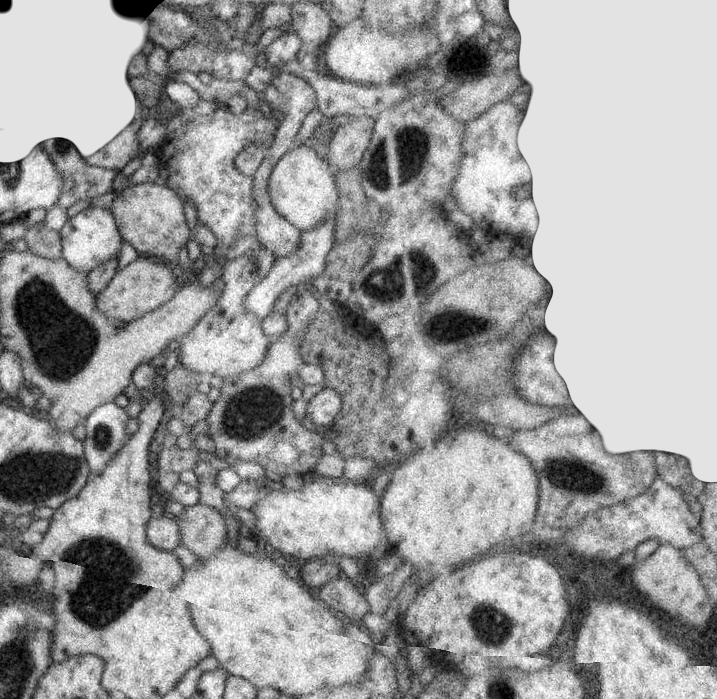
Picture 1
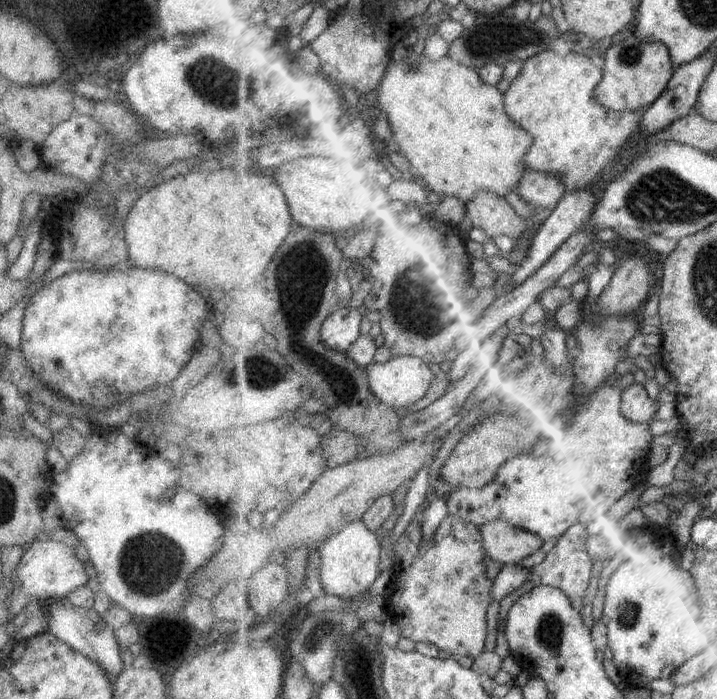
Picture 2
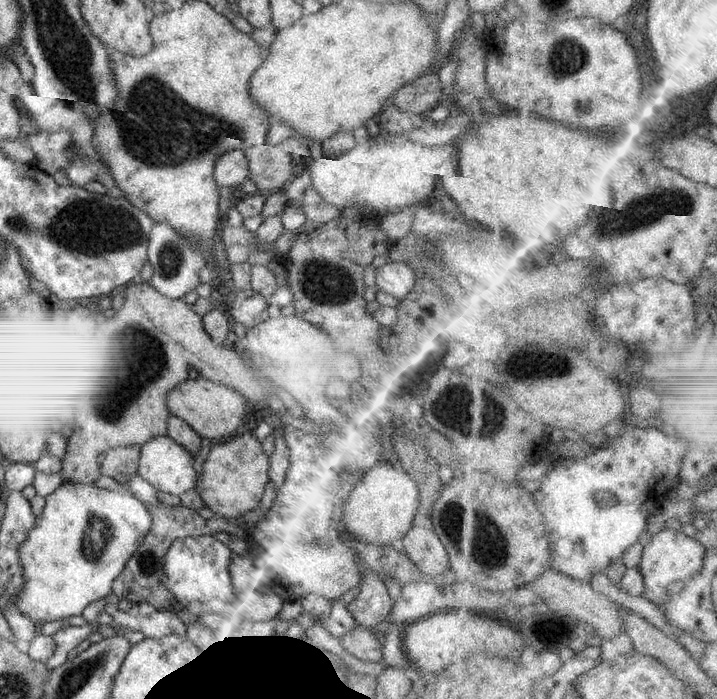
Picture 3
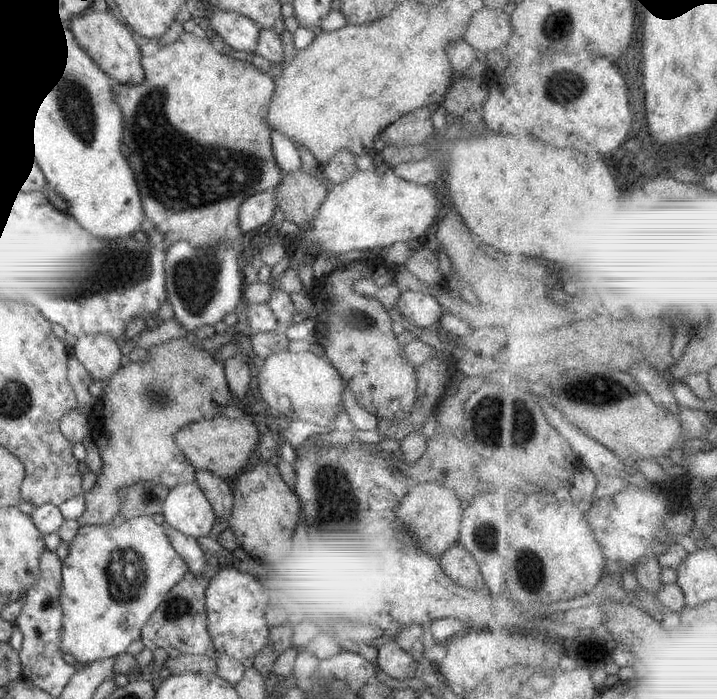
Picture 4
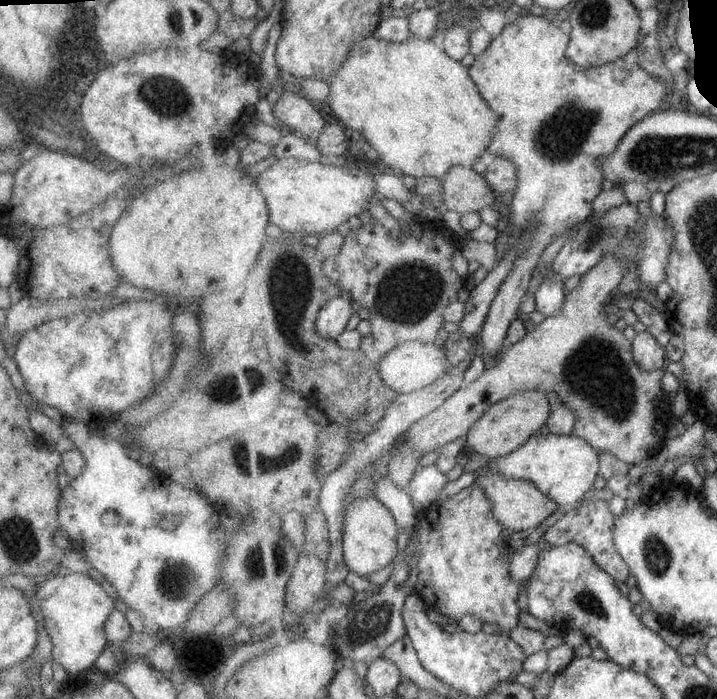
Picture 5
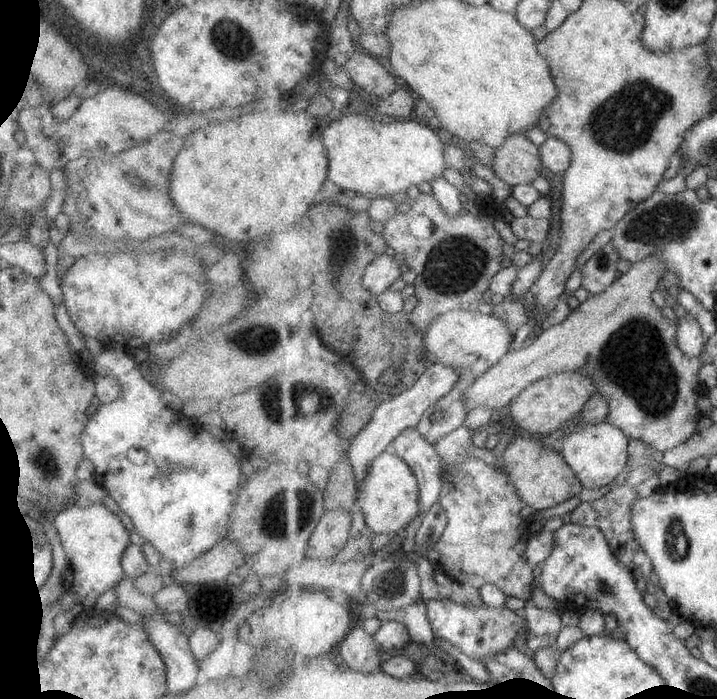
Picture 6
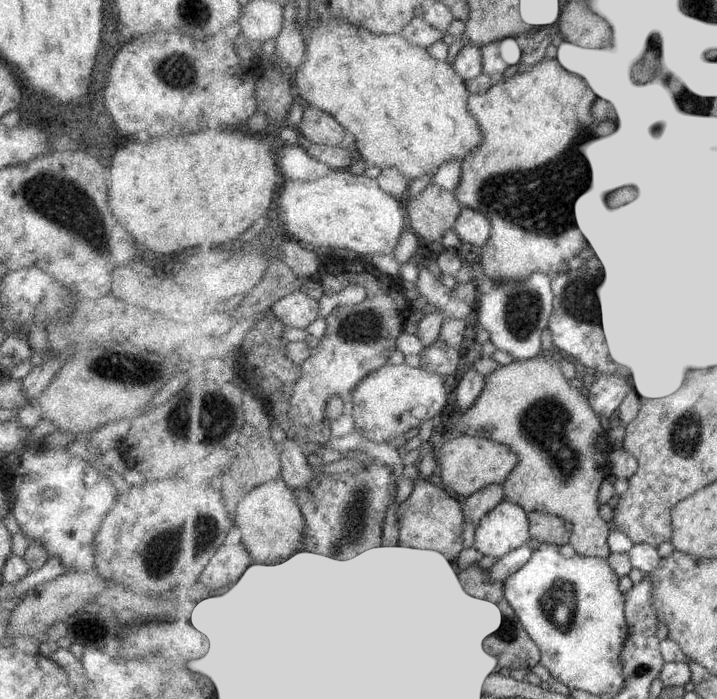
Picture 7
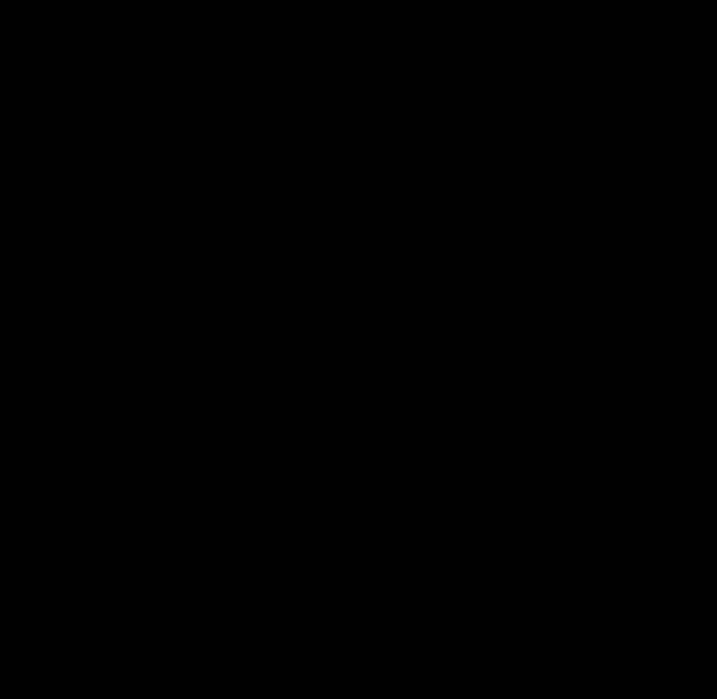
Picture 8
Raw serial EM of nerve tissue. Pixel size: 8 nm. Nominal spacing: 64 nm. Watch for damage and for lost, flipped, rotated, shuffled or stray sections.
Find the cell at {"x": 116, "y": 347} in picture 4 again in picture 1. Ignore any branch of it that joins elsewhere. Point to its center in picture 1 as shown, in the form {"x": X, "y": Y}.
{"x": 5, "y": 370}

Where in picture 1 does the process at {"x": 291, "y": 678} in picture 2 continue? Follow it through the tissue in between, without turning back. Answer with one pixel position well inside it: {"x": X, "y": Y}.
{"x": 310, "y": 24}

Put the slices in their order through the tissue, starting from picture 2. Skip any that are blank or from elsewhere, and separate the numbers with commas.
2, 5, 6, 1, 3, 7, 4

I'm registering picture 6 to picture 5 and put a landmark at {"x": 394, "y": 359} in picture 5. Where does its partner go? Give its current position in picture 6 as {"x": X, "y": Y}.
{"x": 436, "y": 324}

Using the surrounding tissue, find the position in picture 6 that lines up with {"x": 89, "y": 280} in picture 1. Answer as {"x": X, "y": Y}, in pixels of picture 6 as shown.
{"x": 603, "y": 416}

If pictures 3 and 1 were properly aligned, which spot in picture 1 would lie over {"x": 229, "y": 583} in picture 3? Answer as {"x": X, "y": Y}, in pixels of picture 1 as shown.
{"x": 142, "y": 115}

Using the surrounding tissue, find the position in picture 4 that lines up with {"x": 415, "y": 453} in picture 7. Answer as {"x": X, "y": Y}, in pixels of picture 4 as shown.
{"x": 284, "y": 440}

